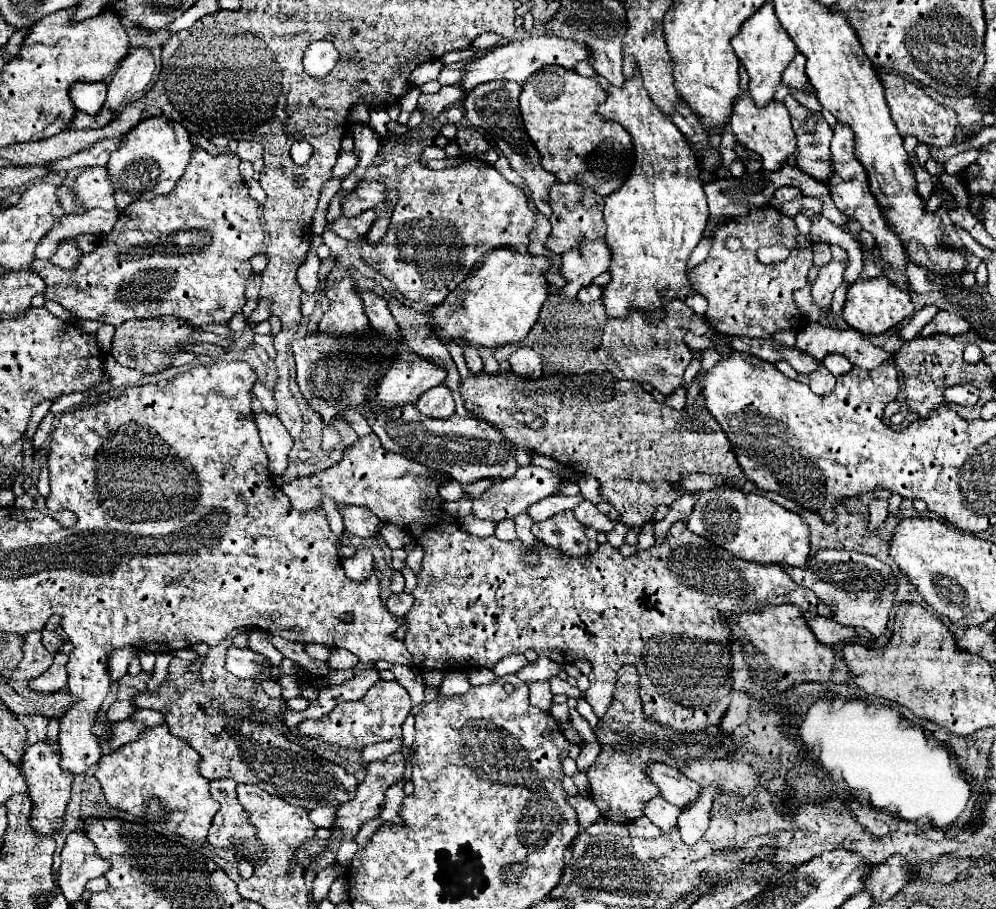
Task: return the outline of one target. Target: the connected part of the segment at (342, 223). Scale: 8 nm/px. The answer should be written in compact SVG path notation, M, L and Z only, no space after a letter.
M369 209L363 215L357 215L357 217L337 219L335 223L331 223L331 231L335 231L339 237L343 237L347 241L355 241L355 239L367 235L373 221L375 221L375 211Z

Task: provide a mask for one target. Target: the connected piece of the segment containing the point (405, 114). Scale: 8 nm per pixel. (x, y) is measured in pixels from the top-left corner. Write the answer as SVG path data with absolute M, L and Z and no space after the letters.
M412 87L409 92L400 99L399 103L401 105L401 113L397 120L399 124L404 125L408 122L412 112L416 108L418 98L421 94L421 89L418 87Z

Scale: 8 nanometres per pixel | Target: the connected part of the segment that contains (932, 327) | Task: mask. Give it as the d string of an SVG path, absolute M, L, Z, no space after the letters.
M939 311L931 323L927 323L923 327L923 331L919 335L929 337L935 333L947 333L947 335L963 335L969 333L971 323L965 321L963 317L957 317L957 313L947 313L947 311Z

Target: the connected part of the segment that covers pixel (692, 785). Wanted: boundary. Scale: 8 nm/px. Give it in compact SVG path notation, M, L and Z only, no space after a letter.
M653 763L647 767L647 777L659 787L661 795L679 807L691 803L699 795L699 785L685 775L679 775L679 769L665 763Z

